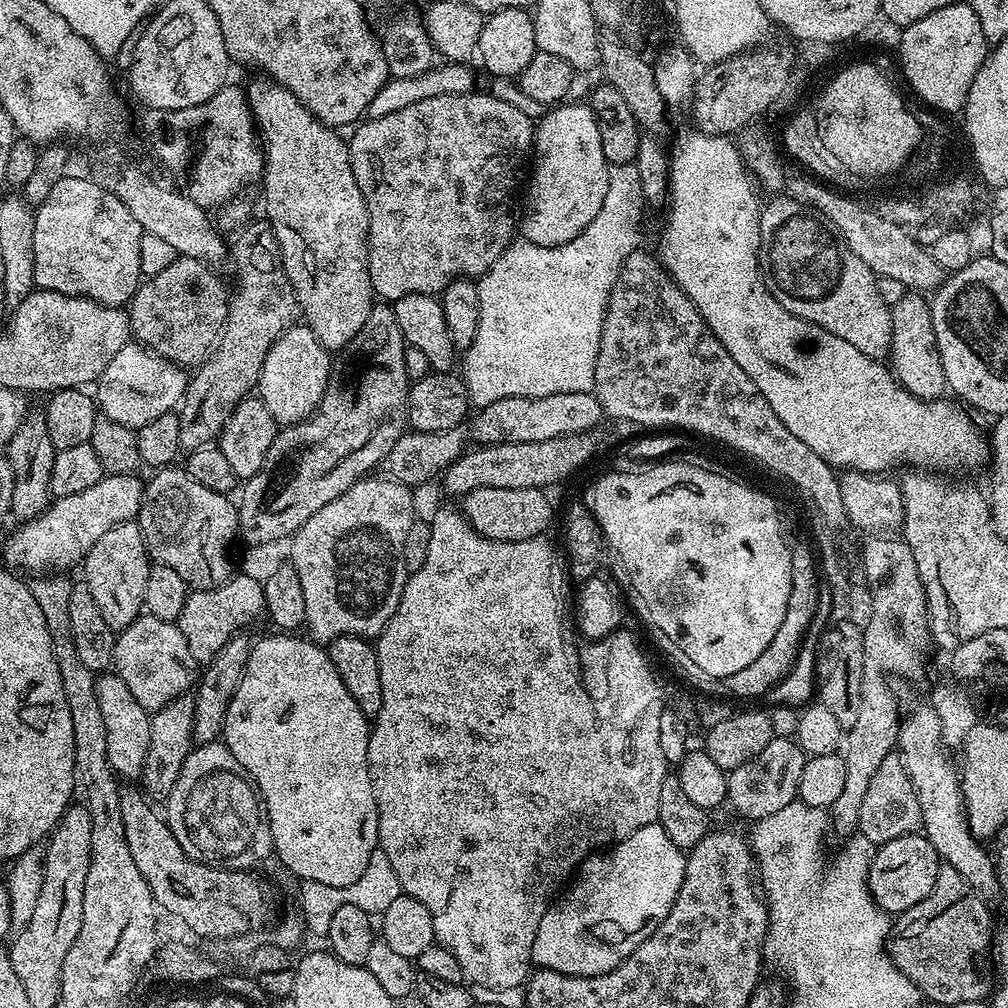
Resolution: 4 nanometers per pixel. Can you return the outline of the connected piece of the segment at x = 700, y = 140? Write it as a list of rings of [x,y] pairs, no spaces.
[[[691,131],[682,133],[677,138],[676,145],[670,148],[670,163],[668,166],[670,191],[666,205],[668,217],[665,218],[664,229],[660,232],[658,259],[668,275],[672,277],[672,281],[694,302],[694,306],[702,314],[702,318],[708,323],[708,329],[718,338],[718,342],[722,342],[722,346],[726,346],[730,358],[734,358],[734,362],[738,362],[738,366],[742,366],[742,370],[746,370],[750,382],[754,382],[754,386],[758,386],[762,398],[766,398],[766,402],[770,402],[770,410],[774,410],[774,414],[778,414],[782,426],[786,426],[786,430],[790,430],[790,434],[794,434],[794,438],[806,442],[806,446],[810,446],[810,450],[814,450],[814,454],[818,454],[836,470],[856,469],[867,474],[884,474],[888,472],[886,471],[887,468],[896,468],[899,464],[904,463],[908,463],[908,466],[916,470],[980,468],[983,464],[985,467],[990,460],[989,441],[986,439],[985,433],[983,436],[972,425],[971,418],[963,412],[965,409],[959,403],[956,403],[957,405],[951,404],[948,398],[923,400],[915,396],[900,384],[895,375],[881,361],[862,354],[862,350],[858,350],[858,346],[846,342],[846,338],[838,338],[834,334],[830,334],[830,330],[822,330],[822,326],[811,324],[794,314],[790,314],[790,310],[786,310],[786,306],[782,306],[782,302],[778,302],[778,298],[774,298],[772,291],[764,284],[764,273],[760,271],[760,214],[762,204],[761,201],[756,201],[756,192],[752,189],[754,180],[746,167],[745,157],[740,157],[739,150],[731,144],[731,139],[728,136],[711,136],[709,132]]]

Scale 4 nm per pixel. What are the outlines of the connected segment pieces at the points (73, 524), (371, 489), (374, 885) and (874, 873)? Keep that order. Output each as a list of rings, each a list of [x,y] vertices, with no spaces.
[[[105,474],[94,486],[82,490],[82,494],[55,497],[44,513],[23,521],[20,529],[5,542],[3,563],[12,570],[25,568],[31,574],[60,574],[68,570],[64,568],[75,564],[77,567],[106,530],[114,530],[114,526],[139,517],[145,481],[138,477]]]
[[[372,474],[354,482],[354,486],[338,494],[334,502],[326,502],[326,506],[322,506],[318,514],[311,516],[290,537],[290,563],[294,570],[298,570],[298,579],[302,582],[302,595],[306,601],[306,632],[313,641],[324,646],[343,636],[379,636],[390,617],[398,610],[404,584],[410,575],[404,561],[404,547],[406,534],[418,516],[416,504],[412,501],[413,489],[397,480],[376,475],[380,474]]]
[[[377,847],[367,863],[365,873],[357,882],[346,887],[325,886],[320,882],[303,881],[300,885],[300,908],[305,929],[308,929],[320,938],[327,937],[330,928],[330,921],[334,918],[334,913],[340,905],[357,905],[359,909],[366,910],[371,916],[382,914],[394,902],[395,898],[402,895],[398,876],[394,873],[394,868],[390,864],[389,858],[380,847]]]
[[[919,831],[911,832],[902,838],[894,838],[894,842],[879,845],[873,851],[868,867],[868,889],[879,908],[889,914],[899,914],[910,910],[910,906],[918,906],[918,902],[934,890],[941,867],[940,856],[927,836]]]

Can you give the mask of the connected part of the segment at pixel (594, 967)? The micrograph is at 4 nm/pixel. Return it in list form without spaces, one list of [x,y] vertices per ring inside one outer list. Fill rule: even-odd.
[[[658,822],[634,830],[634,834],[622,838],[607,850],[592,853],[578,865],[571,881],[572,889],[549,906],[542,922],[538,922],[538,934],[532,947],[533,965],[537,969],[549,968],[563,976],[597,976],[614,970],[668,917],[674,898],[678,898],[678,890],[682,890],[685,874],[685,849],[674,846]]]

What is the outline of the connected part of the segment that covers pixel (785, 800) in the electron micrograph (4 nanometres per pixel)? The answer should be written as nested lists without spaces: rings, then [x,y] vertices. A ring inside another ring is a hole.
[[[773,736],[759,754],[750,758],[750,762],[742,762],[742,766],[728,772],[727,803],[733,804],[742,815],[749,816],[749,821],[752,822],[770,814],[778,814],[778,810],[790,806],[797,799],[805,759],[805,754],[795,739]]]

